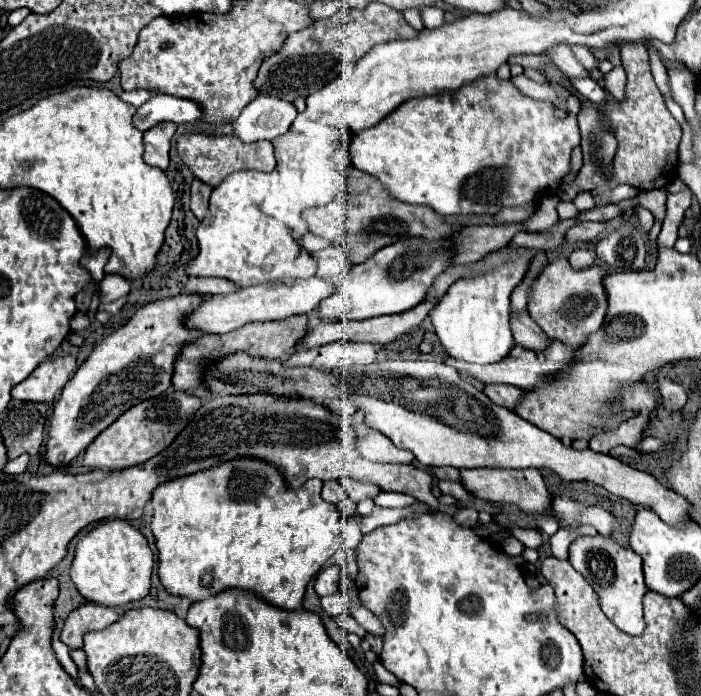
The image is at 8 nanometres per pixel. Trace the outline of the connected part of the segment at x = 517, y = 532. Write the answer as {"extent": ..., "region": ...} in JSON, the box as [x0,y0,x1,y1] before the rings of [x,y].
{"extent":[501,526,541,548],"region":[[[501,526],[505,530],[511,532],[511,536],[515,536],[519,542],[523,542],[529,548],[539,548],[541,544],[541,532],[539,530],[525,530],[525,528],[509,528],[509,526]]]}

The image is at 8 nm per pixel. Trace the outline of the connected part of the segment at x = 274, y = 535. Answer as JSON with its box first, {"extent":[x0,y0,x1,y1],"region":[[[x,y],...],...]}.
{"extent":[151,460,345,610],"region":[[[259,460],[225,462],[221,468],[161,484],[153,492],[155,514],[151,532],[159,552],[159,580],[163,588],[193,602],[237,588],[249,590],[281,610],[297,610],[309,580],[341,548],[341,526],[345,520],[333,504],[321,498],[321,486],[319,480],[307,480],[299,488],[289,490],[279,470]]]}

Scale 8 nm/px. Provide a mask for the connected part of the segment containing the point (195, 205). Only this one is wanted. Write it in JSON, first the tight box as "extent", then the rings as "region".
{"extent":[191,180,211,220],"region":[[[193,180],[191,184],[191,210],[193,214],[201,220],[207,214],[207,206],[209,206],[209,196],[211,196],[211,186],[203,184],[201,180]]]}

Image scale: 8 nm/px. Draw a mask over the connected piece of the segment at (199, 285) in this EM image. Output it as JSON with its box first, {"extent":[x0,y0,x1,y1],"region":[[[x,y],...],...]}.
{"extent":[181,278,239,294],"region":[[[189,278],[181,294],[209,294],[209,292],[233,292],[239,290],[231,282],[221,278]]]}

